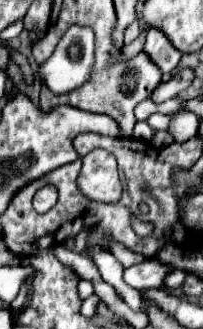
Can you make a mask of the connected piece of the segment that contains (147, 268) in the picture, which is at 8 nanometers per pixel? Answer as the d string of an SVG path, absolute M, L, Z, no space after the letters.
M155 258L145 260L141 264L135 264L131 268L125 268L123 280L135 288L135 290L145 290L145 288L159 288L163 284L165 274L171 270L171 266L159 264Z

